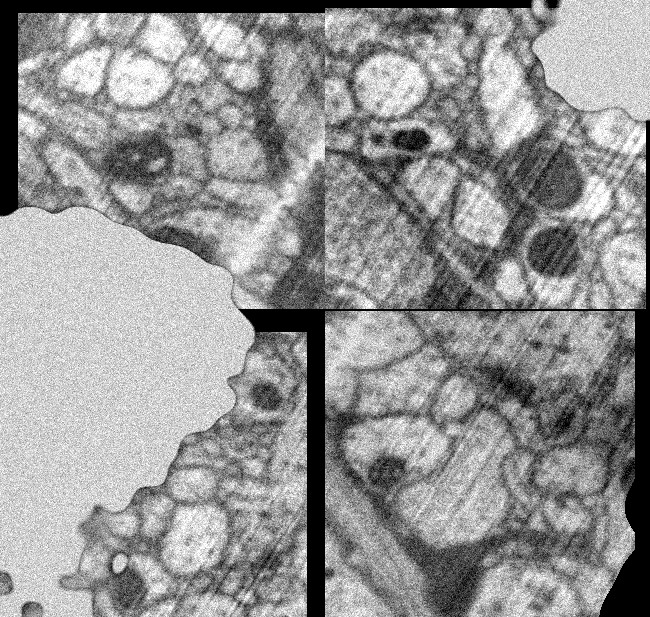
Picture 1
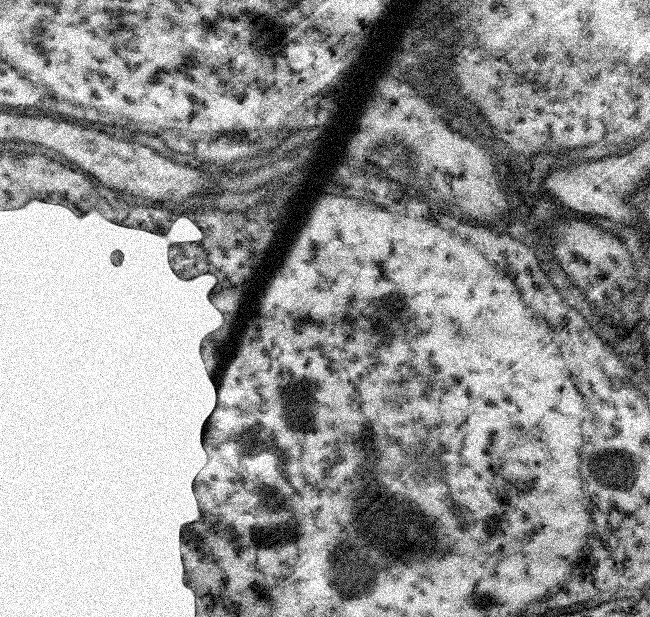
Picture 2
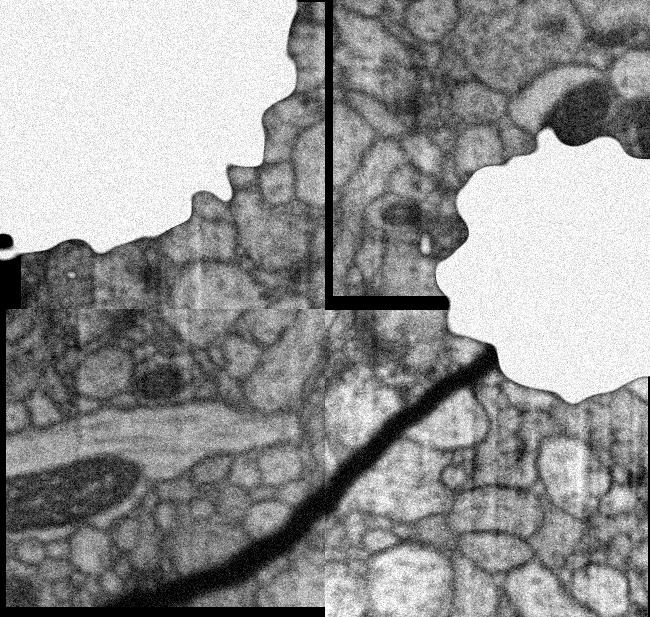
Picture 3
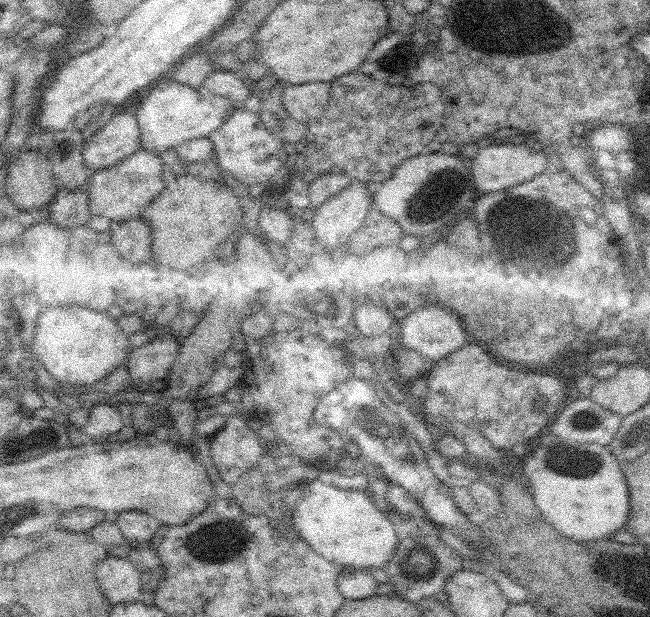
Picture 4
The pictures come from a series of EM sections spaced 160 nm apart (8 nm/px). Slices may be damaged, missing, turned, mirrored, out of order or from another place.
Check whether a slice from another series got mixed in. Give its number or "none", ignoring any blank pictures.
2

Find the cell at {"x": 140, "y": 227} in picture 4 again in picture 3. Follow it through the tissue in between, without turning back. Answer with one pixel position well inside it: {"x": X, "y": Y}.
{"x": 276, "y": 184}

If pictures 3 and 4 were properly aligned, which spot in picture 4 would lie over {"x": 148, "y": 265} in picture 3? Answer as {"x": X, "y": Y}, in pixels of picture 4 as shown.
{"x": 14, "y": 324}

